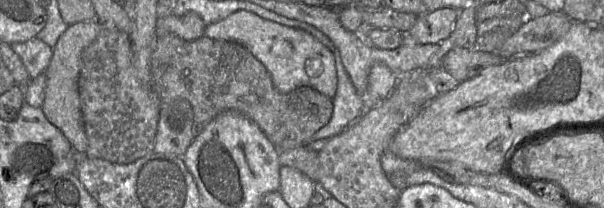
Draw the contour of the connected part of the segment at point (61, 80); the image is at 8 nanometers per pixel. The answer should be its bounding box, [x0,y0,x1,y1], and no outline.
[41,19,101,153]

